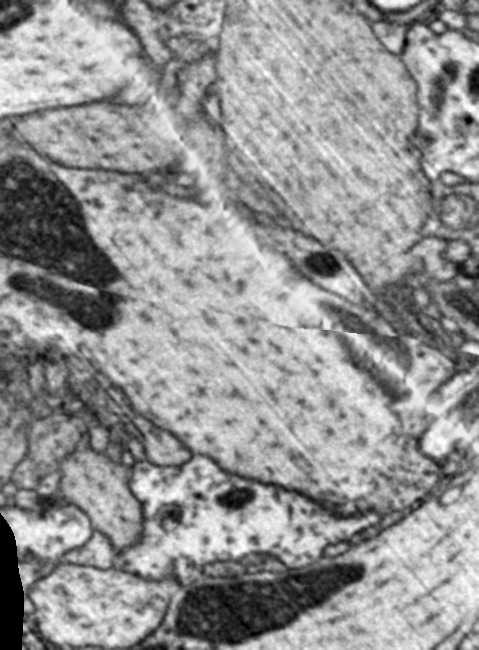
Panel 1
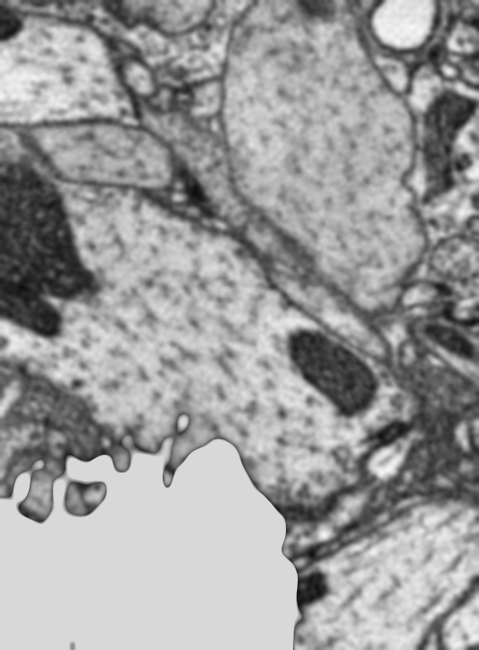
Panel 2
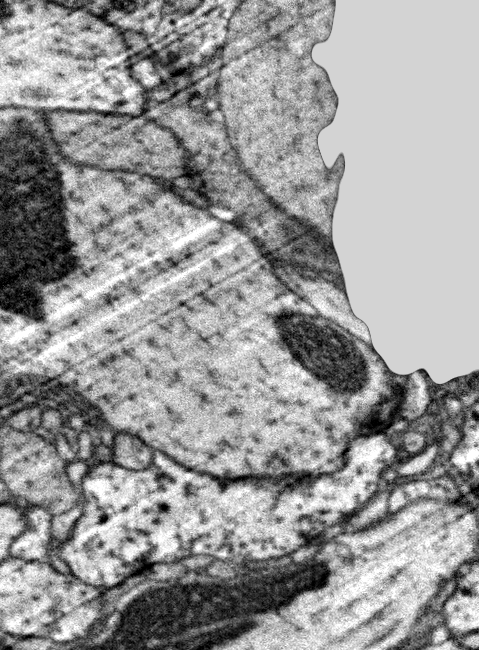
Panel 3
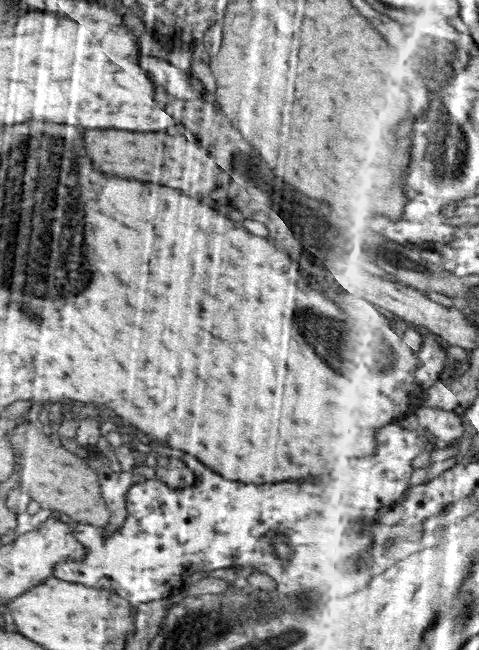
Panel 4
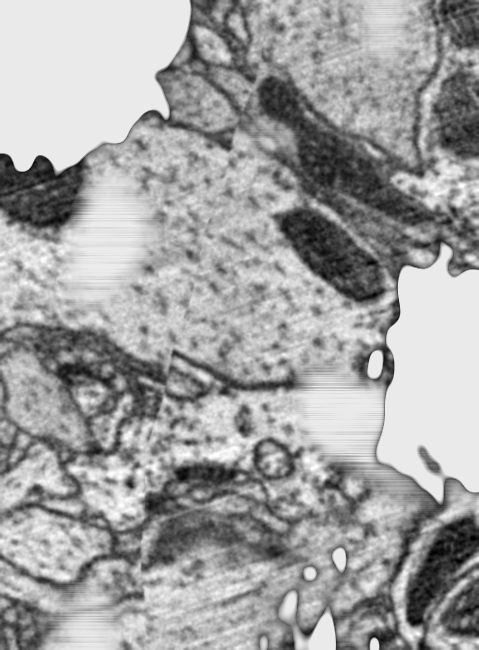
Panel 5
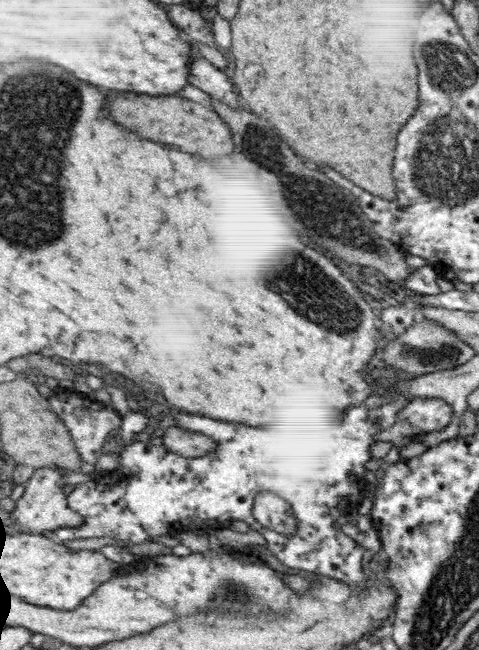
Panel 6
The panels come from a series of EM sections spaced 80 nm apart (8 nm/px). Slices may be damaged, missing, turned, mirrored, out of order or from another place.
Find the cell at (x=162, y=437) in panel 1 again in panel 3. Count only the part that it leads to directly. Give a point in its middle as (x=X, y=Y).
(x=127, y=451)

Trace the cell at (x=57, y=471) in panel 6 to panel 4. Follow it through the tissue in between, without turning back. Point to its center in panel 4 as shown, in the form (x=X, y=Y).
(x=13, y=570)

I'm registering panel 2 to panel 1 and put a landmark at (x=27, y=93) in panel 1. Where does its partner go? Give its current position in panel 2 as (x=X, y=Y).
(x=17, y=105)

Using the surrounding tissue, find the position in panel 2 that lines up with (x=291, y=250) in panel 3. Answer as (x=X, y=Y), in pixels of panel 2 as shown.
(x=294, y=263)

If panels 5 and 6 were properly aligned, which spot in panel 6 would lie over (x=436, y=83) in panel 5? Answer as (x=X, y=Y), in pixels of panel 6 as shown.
(x=419, y=125)

